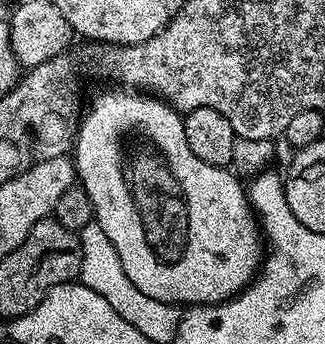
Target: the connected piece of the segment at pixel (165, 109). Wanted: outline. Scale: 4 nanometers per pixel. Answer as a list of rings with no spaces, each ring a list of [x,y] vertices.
[[[123,86],[112,87],[112,92],[103,92],[91,104],[91,109],[82,113],[79,130],[75,134],[73,159],[78,183],[89,194],[89,202],[95,211],[94,223],[105,230],[105,238],[113,242],[113,250],[117,250],[117,258],[121,258],[121,266],[125,266],[125,274],[141,294],[149,298],[157,298],[166,304],[176,306],[194,306],[196,304],[219,304],[238,296],[261,268],[261,252],[259,256],[259,240],[261,244],[261,224],[253,211],[248,193],[239,185],[237,177],[227,168],[209,166],[209,162],[201,162],[193,150],[189,150],[189,142],[185,142],[185,126],[183,116],[176,112],[170,104],[138,90],[128,90]]]

